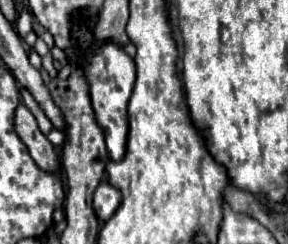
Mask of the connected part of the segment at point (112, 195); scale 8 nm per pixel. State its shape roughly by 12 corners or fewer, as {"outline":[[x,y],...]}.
{"outline":[[110,183],[94,191],[96,217],[106,221],[120,205],[120,191]]}

